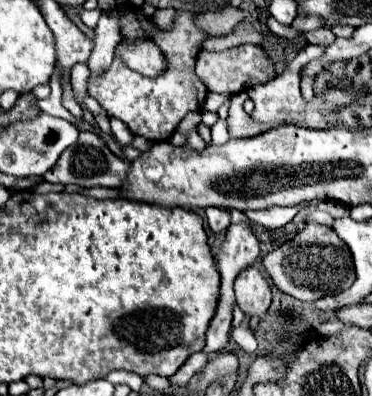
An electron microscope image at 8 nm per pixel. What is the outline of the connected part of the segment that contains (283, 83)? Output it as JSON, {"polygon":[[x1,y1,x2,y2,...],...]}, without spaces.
{"polygon":[[308,44,288,66,286,70,276,76,272,82,266,82,266,84,260,84,260,86,252,86,246,94,248,98,254,102,254,114,252,118,256,122,288,122,288,124,298,124,298,126,304,126,304,128,324,128,326,126,326,120,322,116,322,110,328,110,332,106,342,106,342,104,348,104,354,100,356,94,350,92,342,92,342,90,332,90,330,94,326,96,314,96,314,100,310,104,306,104,300,96,300,70,312,60,316,58,316,54,322,54,322,46,312,46]]}

